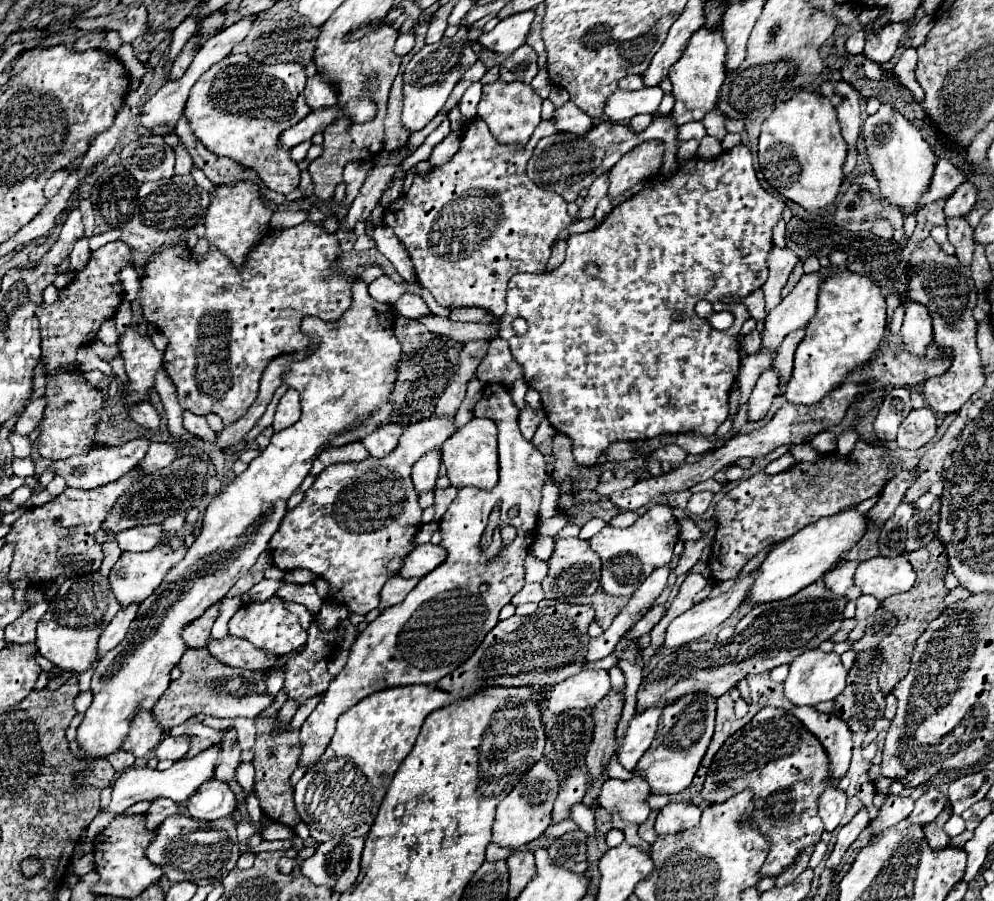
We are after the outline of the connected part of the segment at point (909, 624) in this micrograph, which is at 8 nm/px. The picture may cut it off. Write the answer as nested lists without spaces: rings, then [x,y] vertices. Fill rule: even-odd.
[[[938,538],[932,540],[930,544],[926,544],[926,546],[918,548],[918,550],[914,550],[914,552],[910,552],[908,560],[910,560],[910,564],[916,570],[916,582],[914,582],[912,590],[904,592],[904,594],[894,594],[894,596],[890,596],[890,598],[886,598],[882,602],[882,608],[890,610],[898,618],[896,628],[878,644],[880,652],[882,652],[882,658],[884,658],[882,666],[880,666],[878,682],[880,682],[880,690],[884,694],[890,694],[892,688],[896,686],[896,682],[902,680],[908,674],[910,652],[914,650],[916,638],[926,630],[928,622],[932,618],[936,618],[946,608],[944,596],[948,594],[948,588],[944,586],[944,574],[948,570],[948,560],[946,560],[946,552],[944,552],[942,542]]]

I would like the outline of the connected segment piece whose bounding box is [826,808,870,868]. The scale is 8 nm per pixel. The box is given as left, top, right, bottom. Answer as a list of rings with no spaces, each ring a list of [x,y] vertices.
[[[860,808],[860,812],[840,828],[838,832],[838,838],[836,838],[836,844],[834,844],[834,850],[830,854],[830,858],[826,860],[826,866],[828,868],[836,868],[840,864],[840,858],[842,854],[848,850],[848,846],[860,836],[860,832],[868,826],[870,822],[870,816],[868,816],[868,810],[866,808]]]

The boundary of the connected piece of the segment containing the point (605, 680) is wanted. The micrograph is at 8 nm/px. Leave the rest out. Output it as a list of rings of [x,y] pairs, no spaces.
[[[582,670],[580,674],[552,686],[548,710],[560,714],[572,708],[594,708],[612,690],[606,670]]]

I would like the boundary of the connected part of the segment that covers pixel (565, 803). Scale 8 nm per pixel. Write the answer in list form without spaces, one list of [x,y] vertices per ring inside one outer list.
[[[580,764],[570,772],[566,782],[562,784],[562,790],[560,790],[560,794],[554,802],[552,820],[554,822],[566,820],[568,812],[570,812],[570,806],[576,804],[576,802],[582,802],[582,798],[586,794],[586,788],[588,788],[588,770],[586,770],[586,764]]]

